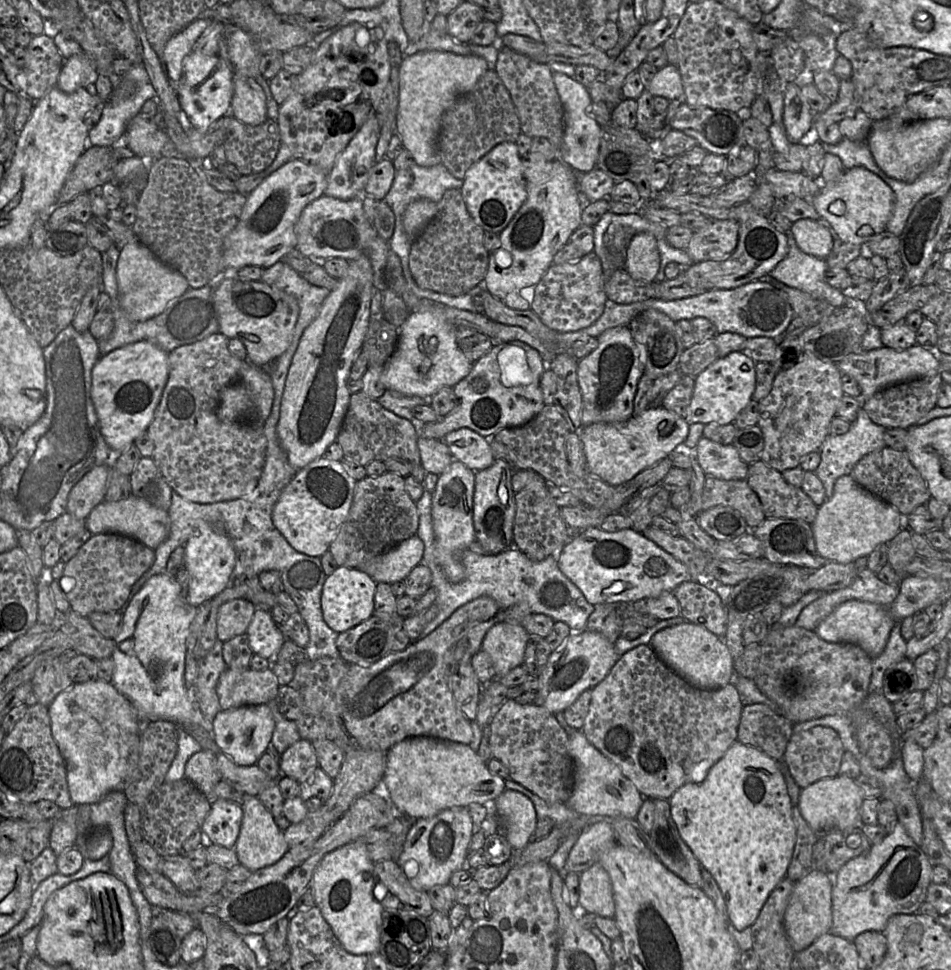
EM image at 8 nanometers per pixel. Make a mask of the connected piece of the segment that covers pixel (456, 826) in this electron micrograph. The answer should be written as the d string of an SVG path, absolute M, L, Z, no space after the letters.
M452 807L436 816L415 820L396 863L410 884L419 891L448 884L455 871L469 870L465 858L472 835L473 823L468 807Z

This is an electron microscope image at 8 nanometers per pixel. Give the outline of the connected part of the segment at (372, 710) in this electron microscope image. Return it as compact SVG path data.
M480 596L458 608L449 619L422 639L413 641L405 650L389 652L378 662L369 666L351 664L341 681L345 699L343 720L353 742L367 750L388 752L396 743L410 737L425 736L469 745L473 739L470 721L457 708L448 685L448 674L454 663L457 646L468 647L474 654L482 646L484 634L500 620L498 603L490 596Z

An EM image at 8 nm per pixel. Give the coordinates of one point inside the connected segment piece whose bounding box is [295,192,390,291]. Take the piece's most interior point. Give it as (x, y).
(328, 227)

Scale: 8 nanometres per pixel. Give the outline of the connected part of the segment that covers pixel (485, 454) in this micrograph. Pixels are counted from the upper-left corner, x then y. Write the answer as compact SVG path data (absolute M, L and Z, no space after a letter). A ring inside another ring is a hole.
M463 427L448 433L444 439L454 460L462 462L469 469L477 472L489 468L495 459L486 438L474 430Z

